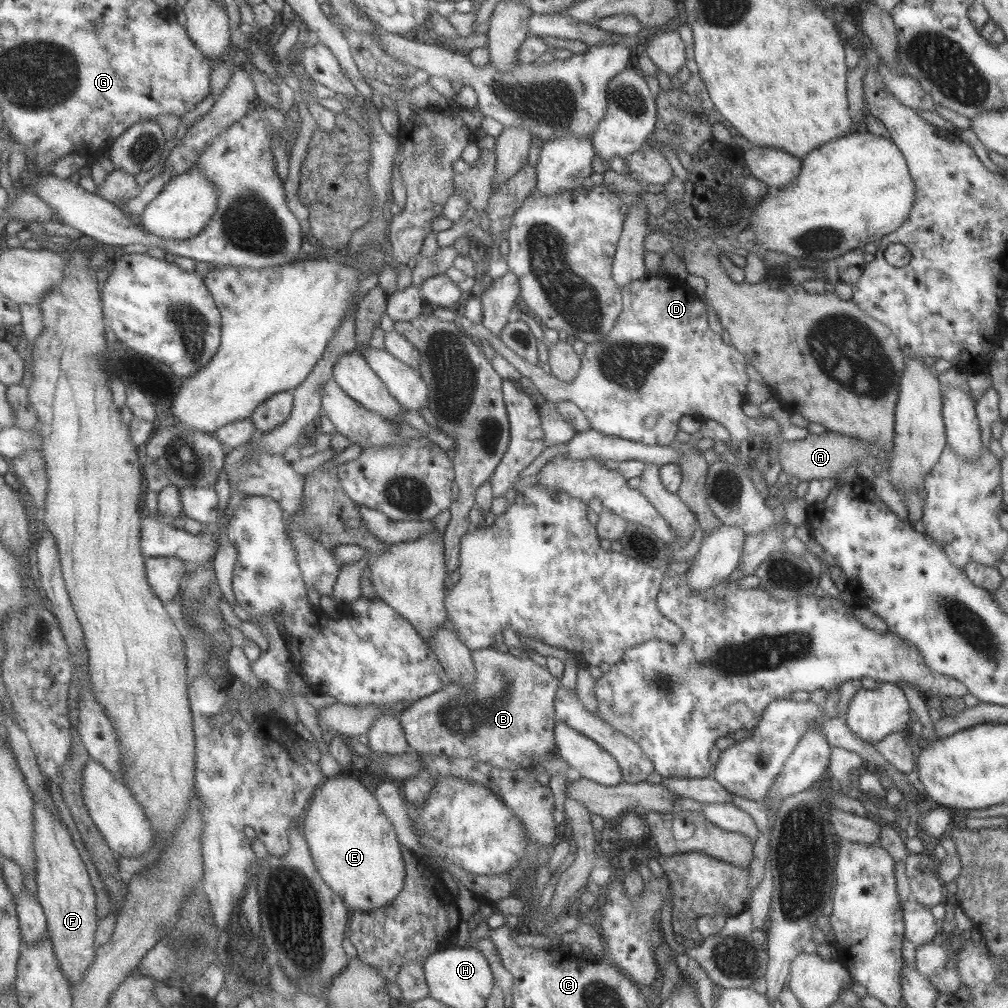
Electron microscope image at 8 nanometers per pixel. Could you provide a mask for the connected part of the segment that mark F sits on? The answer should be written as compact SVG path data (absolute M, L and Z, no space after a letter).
M34 796L36 800L36 853L38 860L38 870L35 878L37 879L38 884L38 896L39 902L43 906L45 913L47 914L48 919L48 933L47 935L51 937L51 941L53 941L55 951L57 952L57 959L59 959L59 963L61 963L61 969L63 969L63 973L65 973L65 977L69 979L69 982L72 984L72 987L85 980L85 973L91 969L93 963L95 963L95 959L97 959L97 950L99 945L96 942L96 933L98 932L98 926L100 925L99 916L97 916L97 896L95 896L95 888L93 888L93 882L91 882L91 878L89 878L89 872L87 872L87 864L81 860L81 856L79 856L79 850L75 848L75 842L73 842L73 838L69 835L69 830L67 826L62 823L61 820L58 819L58 816L55 816L52 812L50 812L50 808L42 802L42 800L38 800L36 796Z

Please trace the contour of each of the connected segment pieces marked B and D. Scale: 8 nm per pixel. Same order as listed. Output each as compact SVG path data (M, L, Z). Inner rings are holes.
M489 647L472 651L472 655L478 670L476 680L479 681L472 688L451 682L444 690L421 698L400 716L412 750L430 756L446 754L475 758L511 770L532 769L531 760L537 756L552 756L557 751L554 726L558 722L556 700L561 680L553 676L547 666L537 665L533 658L524 654L515 656Z
M645 274L645 276L638 278L636 281L631 281L629 284L626 284L623 287L623 309L619 314L616 324L612 326L612 330L608 333L608 336L604 340L598 340L595 344L587 344L584 347L584 354L581 356L581 370L577 373L577 376L573 379L573 382L563 382L562 380L557 379L552 375L552 373L547 374L541 364L534 365L531 364L528 360L525 360L522 356L519 356L517 352L513 349L510 349L507 344L502 342L501 336L496 336L494 332L491 332L483 323L475 324L472 320L469 320L464 315L458 315L455 319L455 322L464 329L466 334L469 334L471 337L476 339L485 339L487 343L495 349L496 353L503 355L507 360L510 360L520 371L522 376L530 378L530 380L536 385L539 392L545 396L545 400L553 403L563 402L563 400L570 400L573 404L583 413L585 419L589 423L591 429L598 430L602 434L620 437L623 439L633 440L633 442L639 442L647 446L673 446L675 443L675 435L678 429L678 421L683 415L692 416L701 416L703 420L710 419L718 424L721 424L723 428L727 429L729 434L729 441L727 441L727 448L731 453L731 446L737 446L741 441L749 434L754 434L760 436L761 438L772 437L773 439L781 440L781 433L779 433L779 425L771 419L770 417L765 417L760 415L756 418L748 418L745 416L741 410L743 404L748 402L748 396L746 393L747 386L747 374L745 373L745 357L729 343L723 342L721 339L718 329L714 329L712 326L709 326L708 321L706 320L706 312L704 312L704 306L700 302L700 296L693 291L683 280L679 280L676 277L672 276L660 276L656 274L650 276Z

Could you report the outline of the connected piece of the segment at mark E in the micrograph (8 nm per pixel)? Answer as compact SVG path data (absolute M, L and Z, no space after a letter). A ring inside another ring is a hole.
M343 771L316 788L313 801L304 813L302 828L317 868L328 886L338 892L352 911L383 908L397 900L405 888L407 873L403 844L387 817L376 794L368 790L361 779Z

